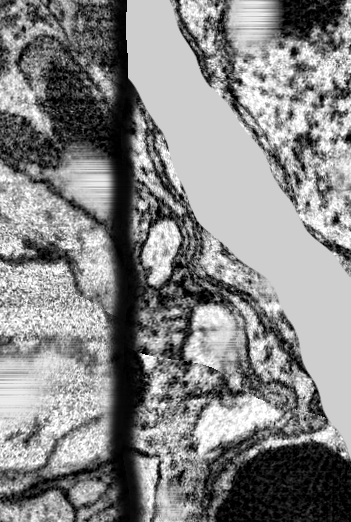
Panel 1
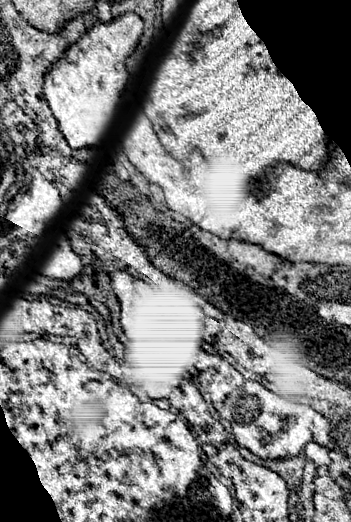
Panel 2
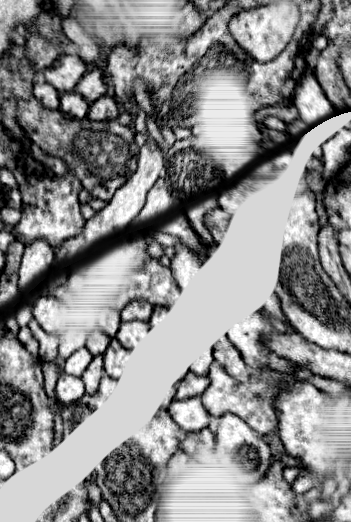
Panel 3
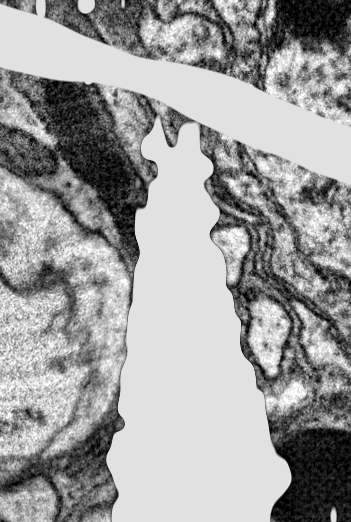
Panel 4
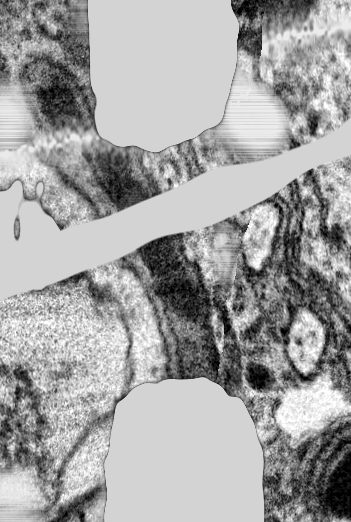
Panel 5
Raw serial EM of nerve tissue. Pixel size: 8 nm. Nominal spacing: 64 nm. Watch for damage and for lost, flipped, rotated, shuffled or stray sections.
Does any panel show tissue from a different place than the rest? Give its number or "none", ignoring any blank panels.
3

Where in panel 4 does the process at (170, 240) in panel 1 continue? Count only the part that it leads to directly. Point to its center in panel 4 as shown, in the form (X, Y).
(227, 247)

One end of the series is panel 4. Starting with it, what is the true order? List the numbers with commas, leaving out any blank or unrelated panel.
4, 2, 1, 5

